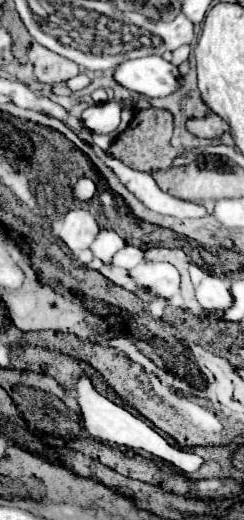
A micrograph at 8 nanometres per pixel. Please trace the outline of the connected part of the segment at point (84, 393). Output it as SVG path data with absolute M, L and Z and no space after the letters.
M82 373L82 375L76 379L76 383L74 383L74 387L72 387L70 393L72 393L72 397L78 401L78 405L80 405L80 425L82 425L82 429L84 429L90 437L94 437L94 439L98 439L98 441L102 441L102 443L110 443L110 445L118 445L118 447L126 447L126 449L134 449L134 451L146 451L146 453L150 453L152 457L162 459L162 461L174 465L174 467L176 467L178 471L182 471L182 473L194 473L194 471L198 471L200 465L204 463L204 459L198 457L196 453L184 451L184 449L180 449L180 447L170 445L170 443L168 443L156 429L152 429L144 419L132 415L126 407L116 405L114 401L110 401L108 397L104 397L102 393L98 393L98 391L94 389L94 385L92 385L90 375Z

